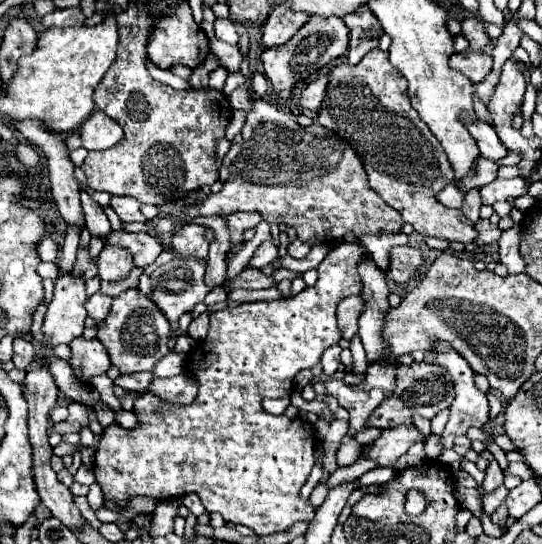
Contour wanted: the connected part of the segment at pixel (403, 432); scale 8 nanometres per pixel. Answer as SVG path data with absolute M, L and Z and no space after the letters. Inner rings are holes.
M415 425L413 427L393 427L389 431L383 431L381 437L367 447L367 455L369 459L375 459L381 467L391 467L401 455L407 453L407 449L421 441L425 443L429 439L429 435L423 435Z

